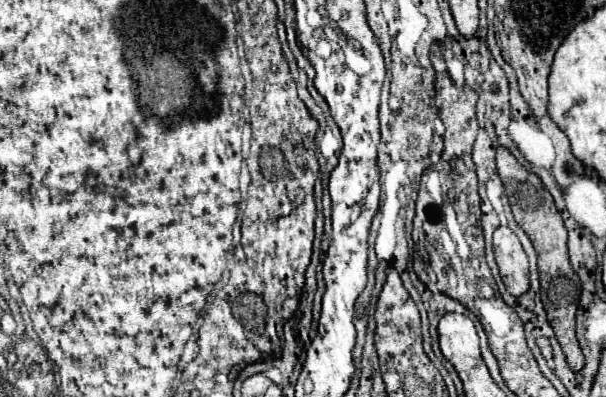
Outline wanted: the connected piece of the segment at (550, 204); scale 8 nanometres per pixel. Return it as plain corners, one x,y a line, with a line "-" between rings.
498,148
496,150
496,164
498,164
498,174
504,182
512,214
518,222
518,226
528,234
532,240
536,254
538,254
538,270
540,270
540,286
542,286
542,304
548,314
548,320
556,332
556,338
564,350
564,356
574,372
580,372
584,368
584,354
578,346
576,340
576,312
578,312
578,302
580,302
580,278
572,270
570,260
568,260
568,234
564,228
564,220
560,212
554,206
554,200
550,192
544,188
542,180
526,170
508,148

